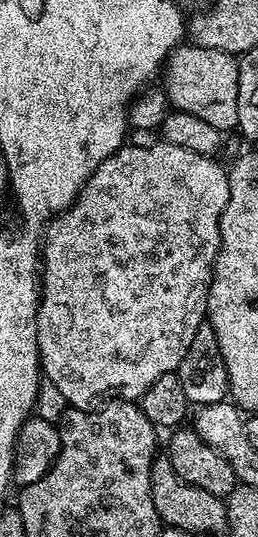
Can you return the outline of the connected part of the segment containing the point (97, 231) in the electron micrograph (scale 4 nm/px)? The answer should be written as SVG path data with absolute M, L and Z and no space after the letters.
M158 142L159 144L151 144L148 148L142 148L139 144L128 143L126 146L117 149L109 158L105 158L105 162L101 162L101 166L97 166L97 170L93 170L93 174L83 183L83 188L79 192L79 197L71 203L69 208L56 216L54 220L48 223L41 241L41 295L39 297L39 313L37 314L37 346L39 347L39 363L41 365L42 375L45 380L64 395L66 403L73 408L86 408L94 410L100 406L106 405L108 402L135 402L139 397L145 394L145 390L149 390L149 386L153 386L153 382L157 382L157 378L161 378L161 374L169 374L175 372L179 367L181 358L185 358L185 354L189 350L189 342L193 342L193 334L197 334L197 330L204 324L207 315L207 291L211 285L211 273L215 267L215 259L219 253L219 223L221 222L221 214L225 210L225 206L229 202L229 182L227 181L228 169L222 168L218 163L218 159L202 156L193 150L185 150L185 146L173 146L166 142Z

